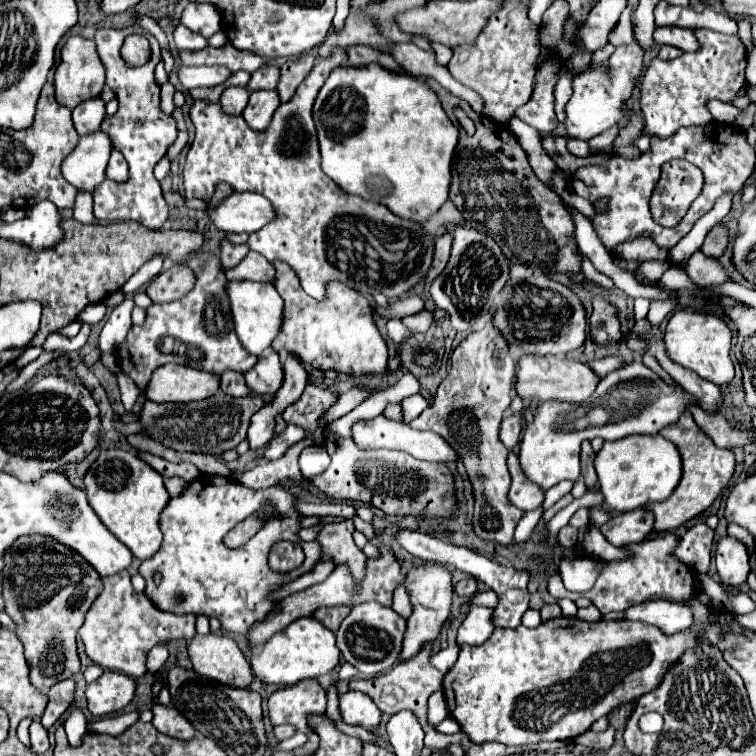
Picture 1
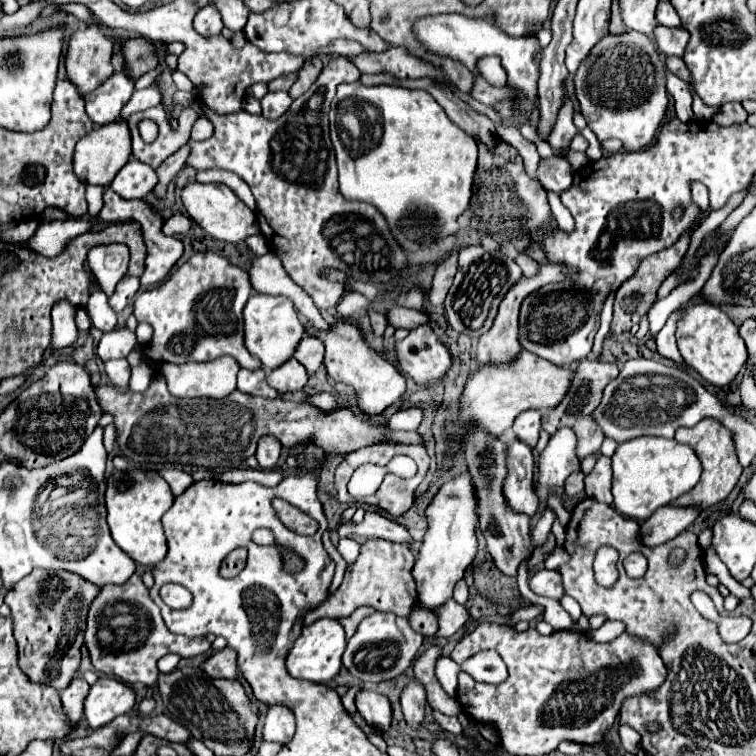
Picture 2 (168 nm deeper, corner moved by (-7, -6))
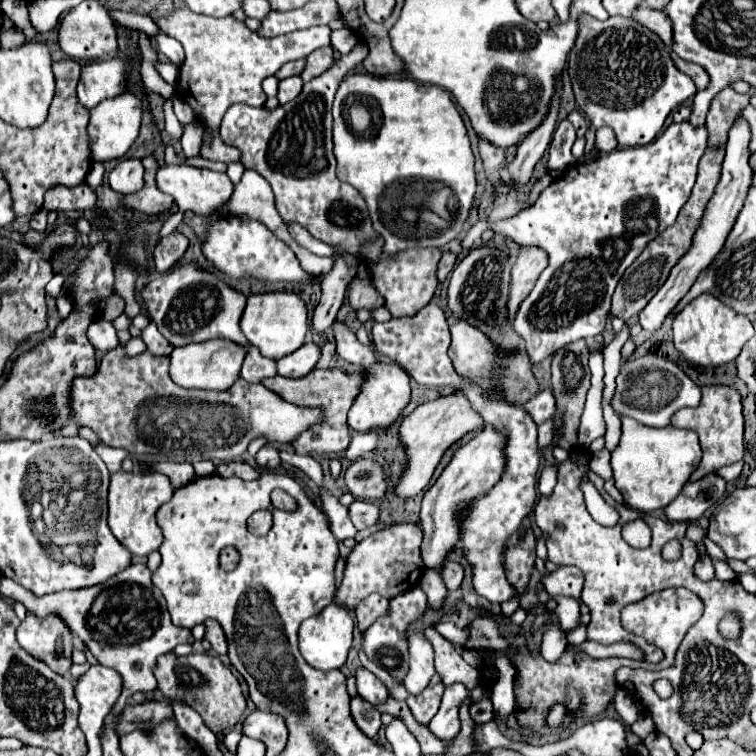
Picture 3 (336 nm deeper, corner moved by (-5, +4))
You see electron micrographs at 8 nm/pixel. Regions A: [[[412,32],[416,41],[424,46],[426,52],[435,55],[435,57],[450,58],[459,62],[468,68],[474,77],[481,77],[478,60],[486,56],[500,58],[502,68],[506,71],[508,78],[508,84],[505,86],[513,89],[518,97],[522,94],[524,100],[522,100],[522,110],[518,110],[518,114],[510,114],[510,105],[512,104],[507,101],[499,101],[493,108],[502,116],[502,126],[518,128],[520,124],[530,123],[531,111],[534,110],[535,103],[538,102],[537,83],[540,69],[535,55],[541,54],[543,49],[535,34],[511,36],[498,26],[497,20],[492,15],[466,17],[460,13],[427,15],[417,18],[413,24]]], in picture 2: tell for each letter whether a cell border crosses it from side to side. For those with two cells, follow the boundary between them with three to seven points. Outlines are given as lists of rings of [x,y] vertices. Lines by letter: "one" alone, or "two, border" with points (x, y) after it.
A: one

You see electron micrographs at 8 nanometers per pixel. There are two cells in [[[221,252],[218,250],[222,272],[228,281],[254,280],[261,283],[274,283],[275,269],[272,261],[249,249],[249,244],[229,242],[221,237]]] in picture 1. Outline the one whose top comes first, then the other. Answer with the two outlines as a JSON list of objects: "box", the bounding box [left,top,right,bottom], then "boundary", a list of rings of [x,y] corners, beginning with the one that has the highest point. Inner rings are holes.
[{"box":[218,237,251,268],"boundary":[[[221,237],[221,252],[218,250],[218,256],[220,262],[222,262],[222,267],[225,268],[234,268],[247,254],[251,251],[249,249],[249,244],[237,244],[229,242],[227,238]]]},{"box":[222,251,275,283],"boundary":[[[249,251],[249,254],[239,262],[234,268],[222,267],[222,272],[228,281],[232,280],[254,280],[261,283],[274,283],[275,280],[275,269],[272,265],[272,261],[267,261],[265,256],[259,255],[257,252]]]}]

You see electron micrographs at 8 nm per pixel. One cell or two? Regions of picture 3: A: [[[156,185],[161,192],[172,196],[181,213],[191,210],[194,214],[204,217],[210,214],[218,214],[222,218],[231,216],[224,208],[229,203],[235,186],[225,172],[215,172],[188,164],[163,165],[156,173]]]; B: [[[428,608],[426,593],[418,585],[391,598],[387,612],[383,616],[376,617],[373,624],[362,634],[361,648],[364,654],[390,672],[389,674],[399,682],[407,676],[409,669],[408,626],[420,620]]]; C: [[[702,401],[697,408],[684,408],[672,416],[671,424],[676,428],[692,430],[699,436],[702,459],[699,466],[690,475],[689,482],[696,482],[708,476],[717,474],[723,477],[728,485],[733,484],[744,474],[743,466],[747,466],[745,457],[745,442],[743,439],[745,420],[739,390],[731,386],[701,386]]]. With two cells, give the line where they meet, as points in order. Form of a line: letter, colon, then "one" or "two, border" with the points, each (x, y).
A: one
B: one
C: two, border (743, 459), (724, 465), (715, 473)

